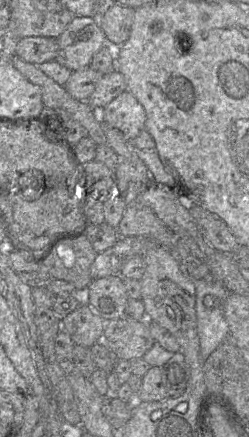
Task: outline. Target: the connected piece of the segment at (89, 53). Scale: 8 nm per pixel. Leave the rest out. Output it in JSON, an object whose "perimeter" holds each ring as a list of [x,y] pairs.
{"perimeter":[[[82,16],[74,17],[57,41],[55,61],[72,72],[90,67],[94,54],[109,45],[98,19]]]}

